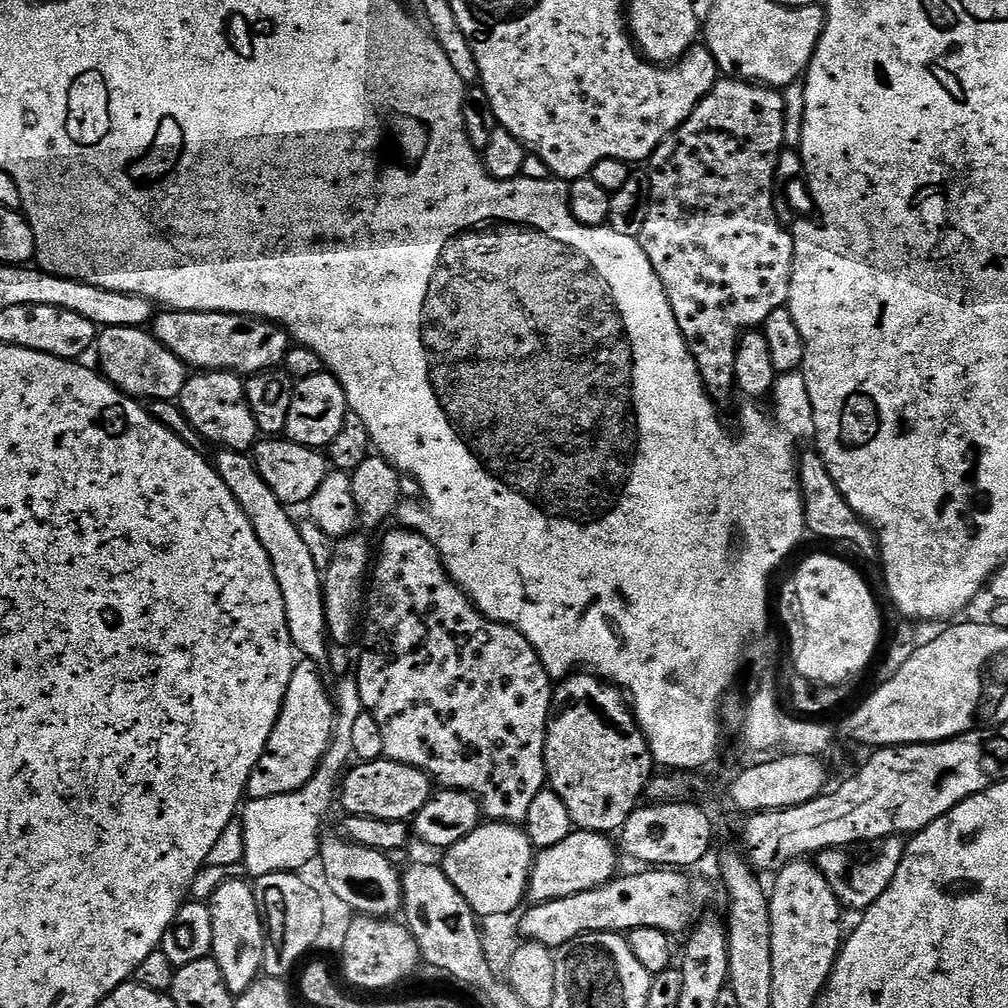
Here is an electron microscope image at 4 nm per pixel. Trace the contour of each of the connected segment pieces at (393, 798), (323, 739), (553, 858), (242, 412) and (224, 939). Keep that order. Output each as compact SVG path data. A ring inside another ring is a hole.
M377 758L375 760L365 760L356 762L345 771L342 783L338 791L339 807L345 808L348 816L373 816L378 820L405 821L415 817L416 813L426 806L426 802L434 794L434 780L427 771L415 768L415 763L403 760L390 760L387 758Z
M311 658L301 659L297 663L278 722L270 734L270 742L248 779L247 795L251 799L281 795L306 786L314 778L323 756L331 746L331 727L337 705L330 695L330 688L324 685L323 678L319 676L320 667L321 665Z
M572 830L557 845L539 849L534 856L532 876L528 879L527 899L532 904L545 904L548 900L556 900L574 892L585 892L590 882L599 881L608 864L606 857L596 856L604 844L600 836L603 835L592 830ZM588 852L592 855L589 860Z
M228 370L200 372L197 376L189 375L184 381L184 390L178 397L178 404L200 428L205 428L212 436L232 450L248 450L257 443L258 429L252 407L248 404L248 393L243 379L239 380Z
M224 880L216 888L216 893L210 899L212 917L214 918L214 942L212 943L211 959L218 962L222 970L222 978L226 978L228 989L234 994L247 990L261 975L260 967L266 964L266 921L262 915L260 903L251 883L244 880Z

